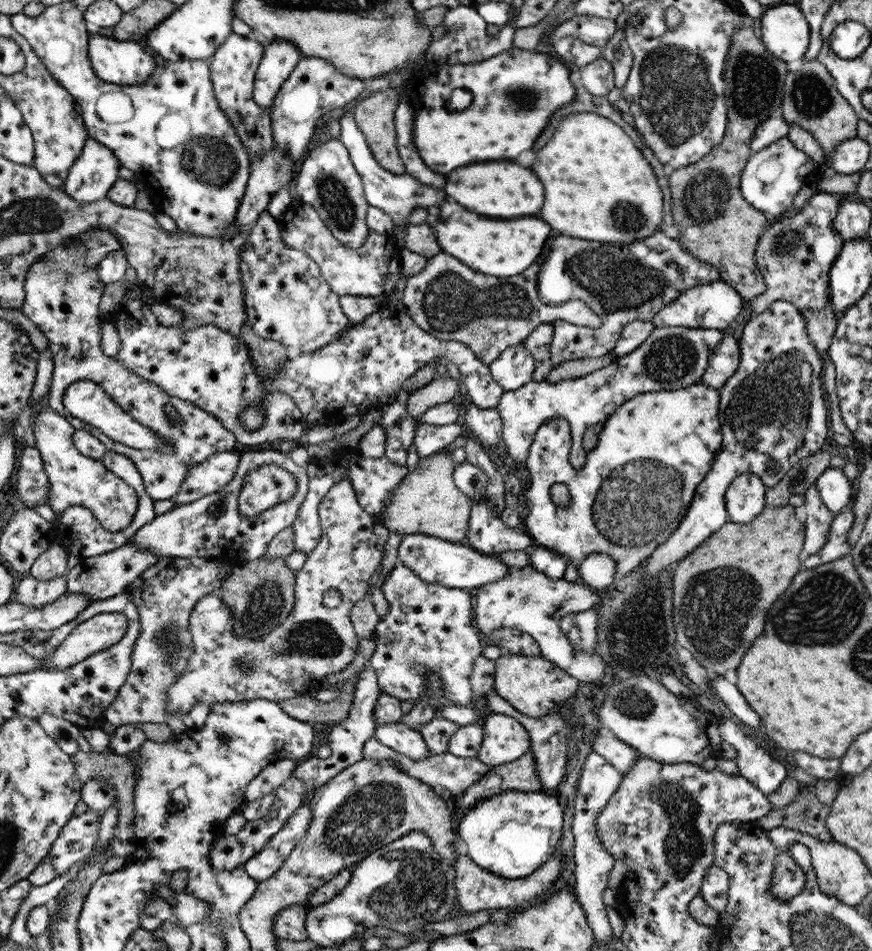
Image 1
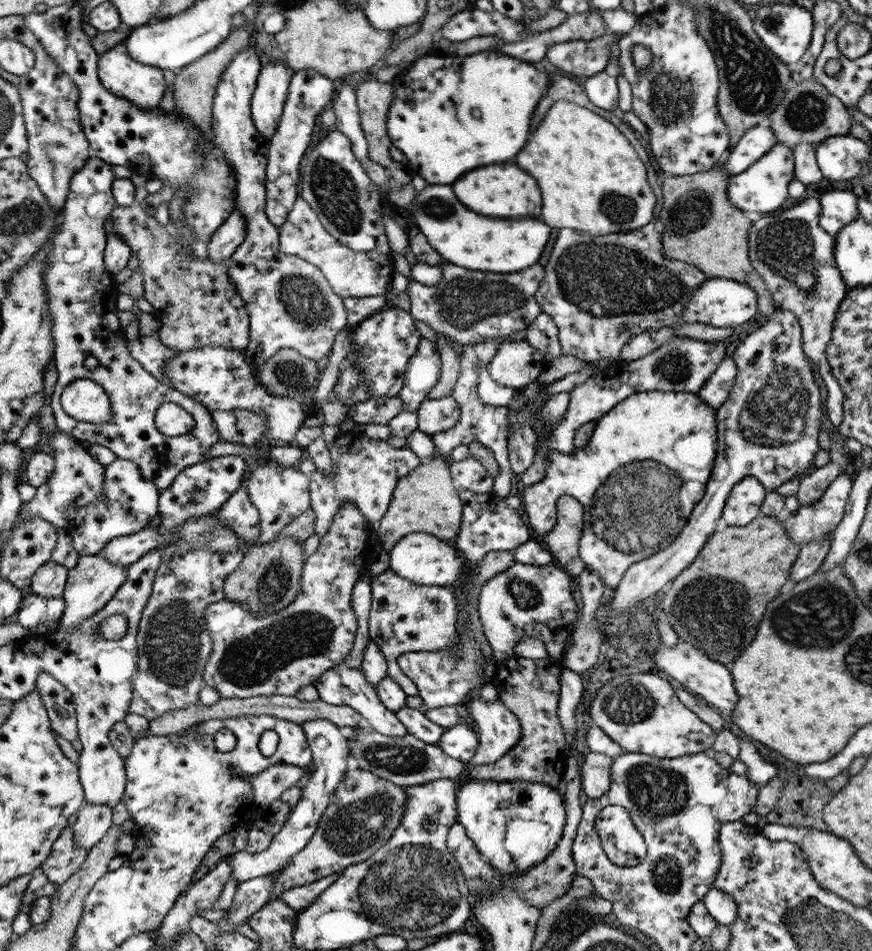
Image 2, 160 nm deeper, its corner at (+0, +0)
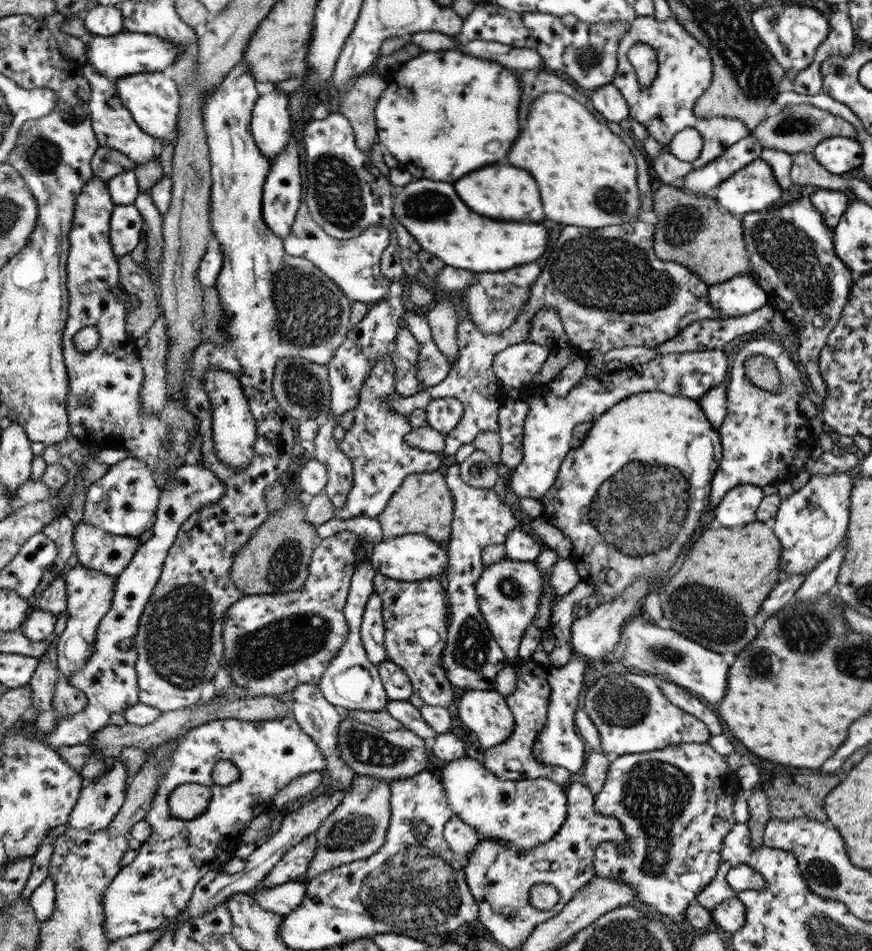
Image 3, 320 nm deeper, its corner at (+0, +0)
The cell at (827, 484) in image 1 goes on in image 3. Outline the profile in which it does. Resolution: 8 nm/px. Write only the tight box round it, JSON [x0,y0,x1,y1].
[770,472,854,580]

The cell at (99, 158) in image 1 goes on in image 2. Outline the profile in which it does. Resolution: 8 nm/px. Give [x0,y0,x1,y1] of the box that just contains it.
[44,158,220,490]

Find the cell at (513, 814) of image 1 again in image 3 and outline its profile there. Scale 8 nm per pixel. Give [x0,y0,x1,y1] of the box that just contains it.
[439,755,570,852]

